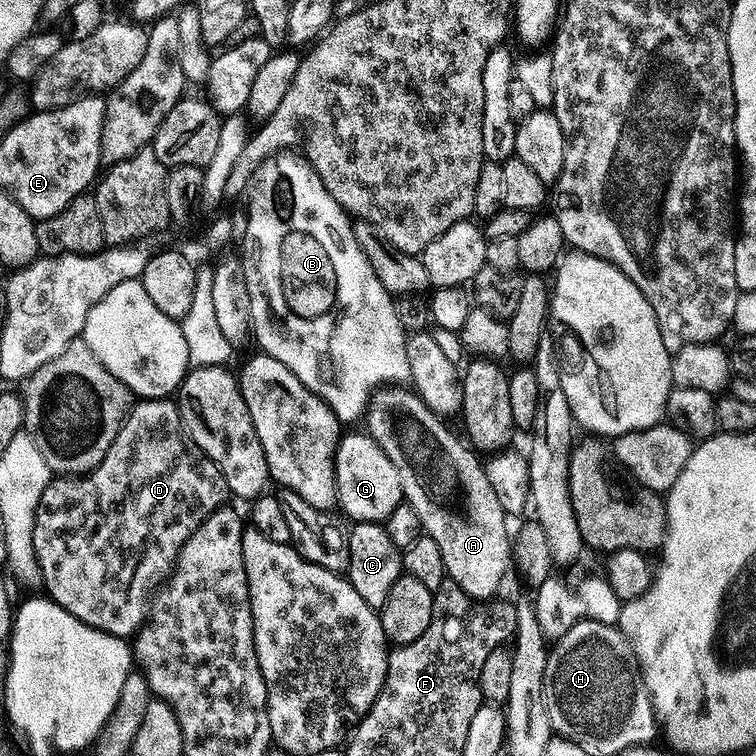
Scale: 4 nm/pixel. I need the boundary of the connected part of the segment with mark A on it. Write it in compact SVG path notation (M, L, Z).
M408 386L377 387L374 394L368 398L367 420L367 435L372 437L398 470L404 500L410 506L414 506L414 510L418 510L418 518L422 518L422 526L427 536L438 542L447 577L473 598L493 597L497 593L495 590L500 584L500 579L507 574L508 568L510 572L512 546L510 528L508 532L508 524L504 521L506 513L498 502L498 494L494 494L494 486L482 460L480 464L481 457L463 439L460 441L444 425L447 423L429 410L426 402Z

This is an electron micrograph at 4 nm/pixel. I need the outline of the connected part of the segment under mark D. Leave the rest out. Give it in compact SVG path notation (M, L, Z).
M172 398L162 400L141 399L139 402L133 403L128 410L128 417L124 420L124 424L114 438L114 442L110 442L110 450L106 450L106 454L97 468L81 477L57 475L49 480L46 490L42 490L42 498L38 502L38 510L34 518L34 548L36 550L36 561L40 563L40 579L43 591L48 591L45 593L50 599L70 614L74 614L74 618L78 618L103 632L109 632L112 636L131 637L136 629L144 623L146 597L149 595L148 583L159 572L164 574L171 569L176 553L180 551L180 547L184 545L186 538L190 538L190 534L194 534L194 530L198 530L198 526L213 510L225 503L224 496L226 497L226 489L222 470L218 470L215 462L188 437L188 432L184 428L184 423L180 417L179 403Z

